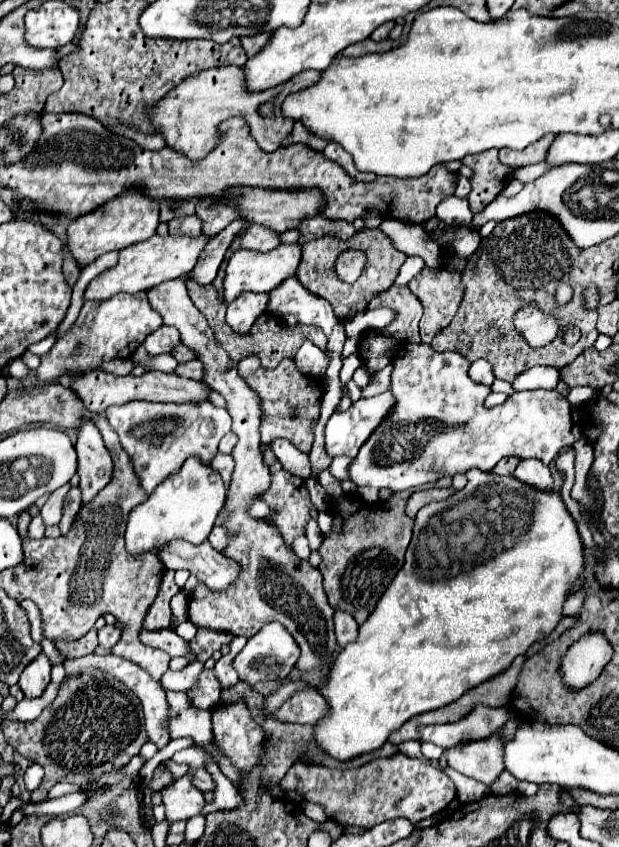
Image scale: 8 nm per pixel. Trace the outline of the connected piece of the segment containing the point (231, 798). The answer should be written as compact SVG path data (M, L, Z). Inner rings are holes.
M206 761L206 771L214 777L216 781L216 789L214 789L214 795L216 799L212 803L206 803L202 815L210 813L210 811L218 811L218 809L234 809L234 807L240 807L240 805L246 805L246 799L242 797L240 789L236 785L232 785L224 775L222 771L218 769L218 765L214 761Z

